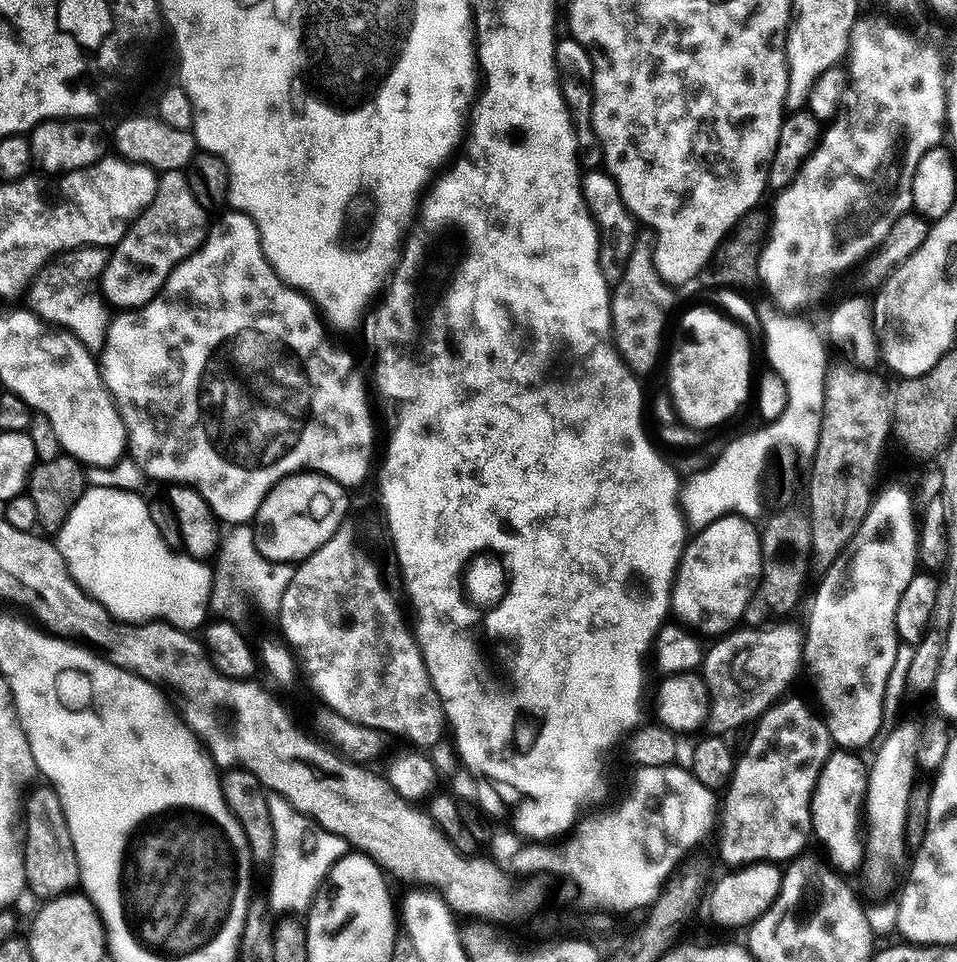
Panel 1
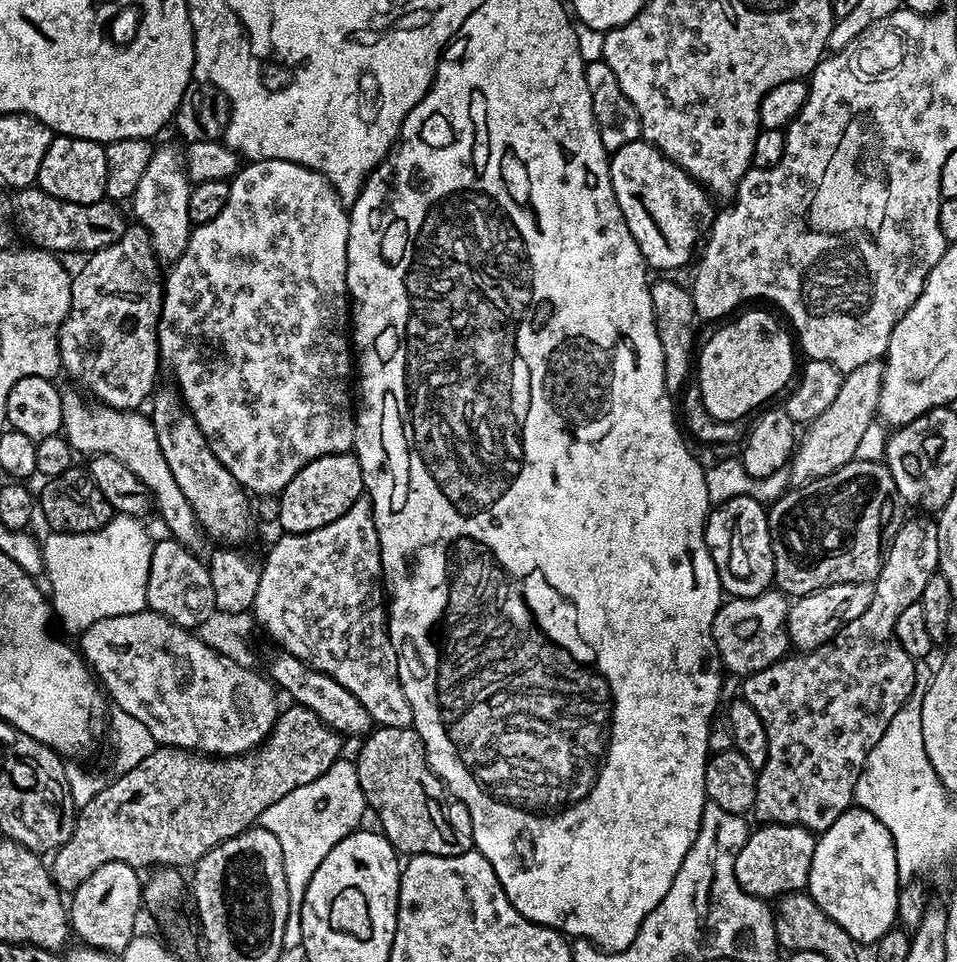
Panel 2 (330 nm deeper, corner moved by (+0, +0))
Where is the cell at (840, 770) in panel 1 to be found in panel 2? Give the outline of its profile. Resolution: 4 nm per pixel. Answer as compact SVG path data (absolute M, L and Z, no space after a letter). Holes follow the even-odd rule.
M853 806L838 818L838 822L834 822L834 826L819 833L806 891L831 920L838 922L838 926L842 926L842 930L850 934L857 945L872 946L897 923L896 912L902 887L900 876L902 869L898 866L896 847L890 830L886 830L886 826L882 826L882 822L874 818L874 814Z

